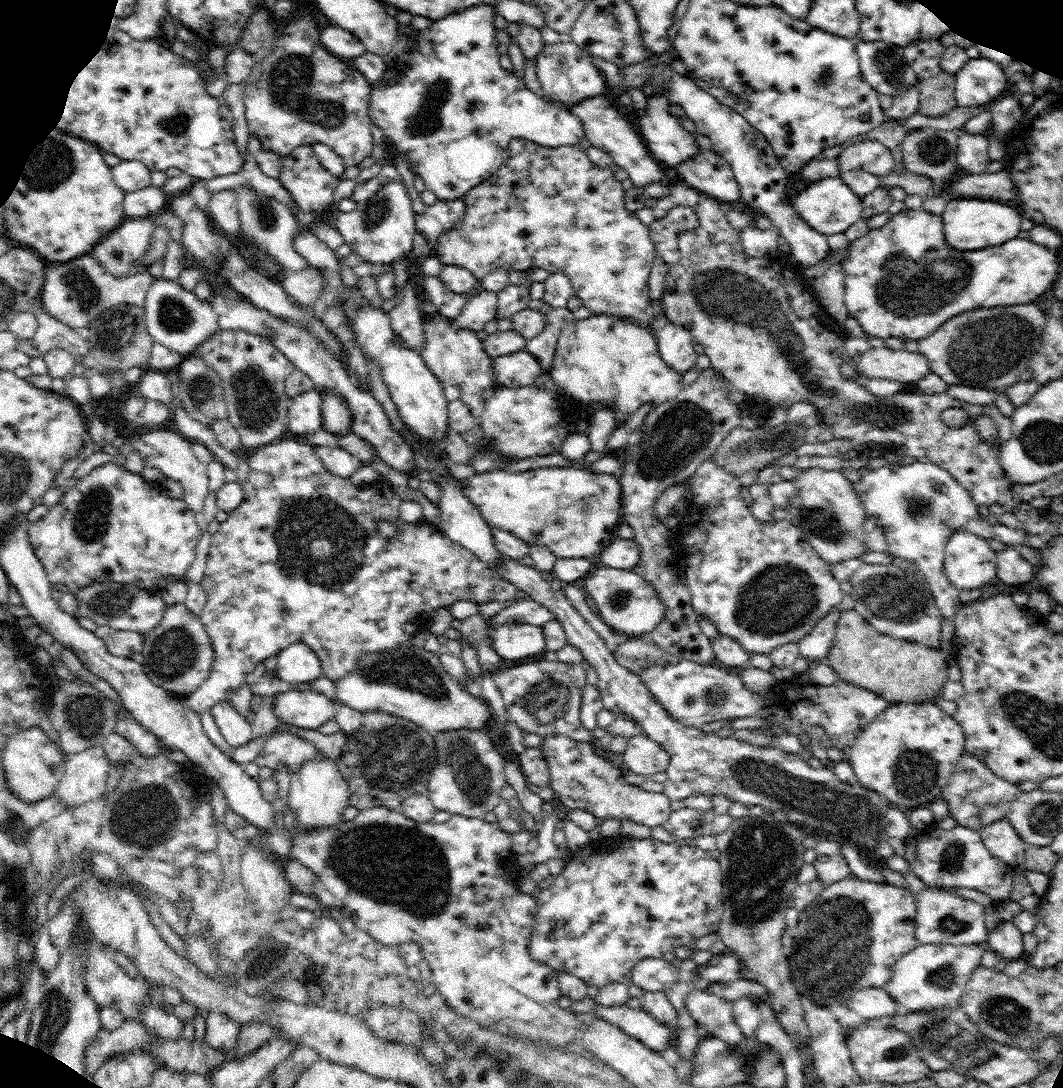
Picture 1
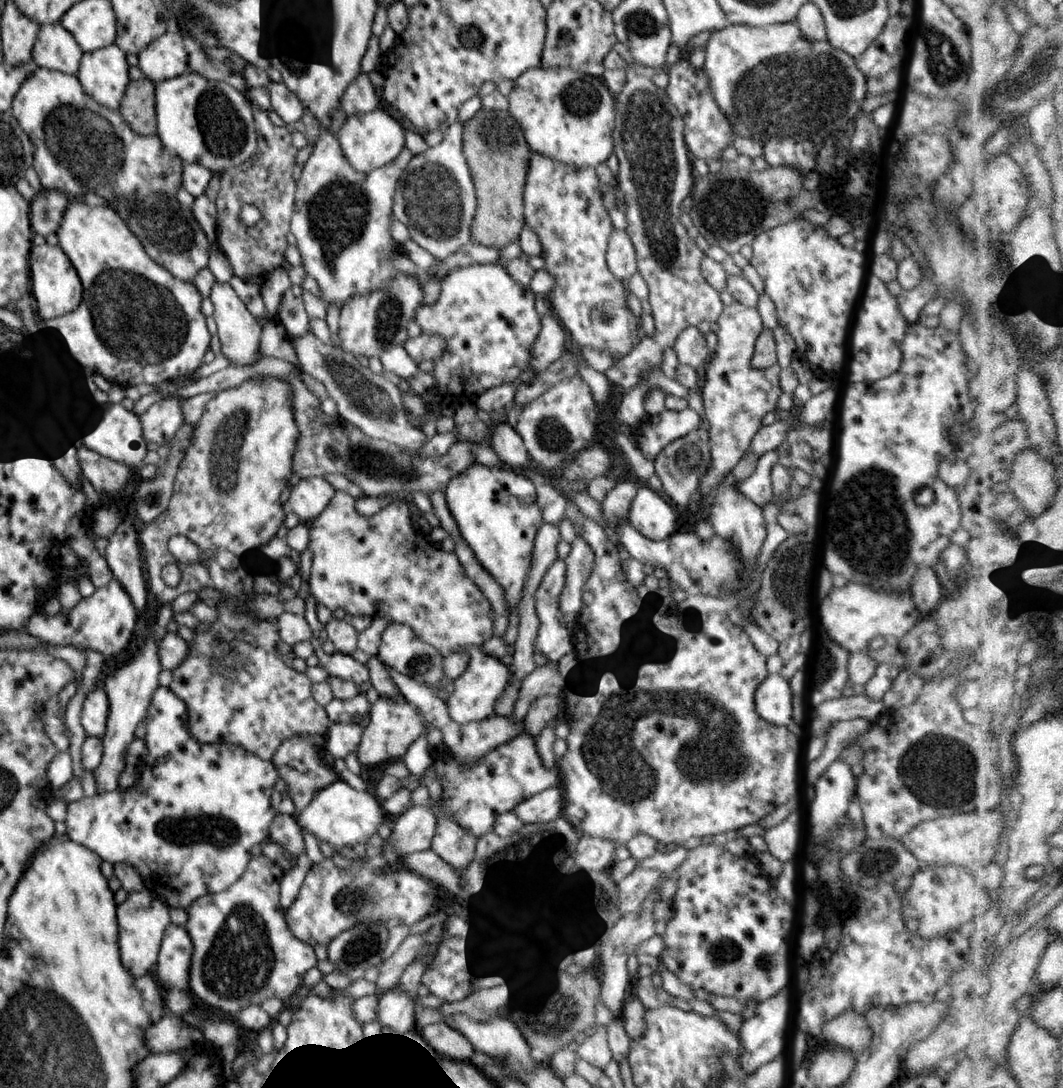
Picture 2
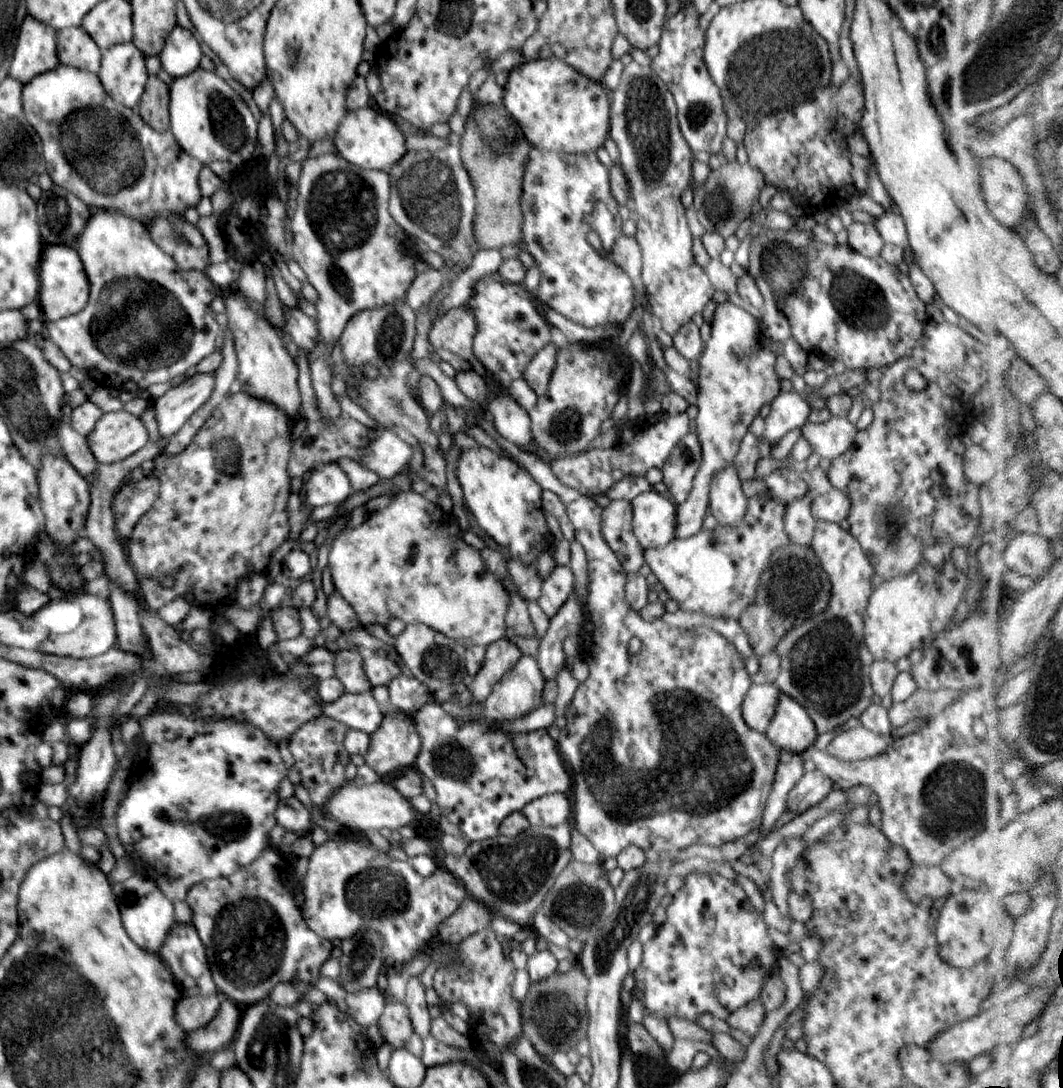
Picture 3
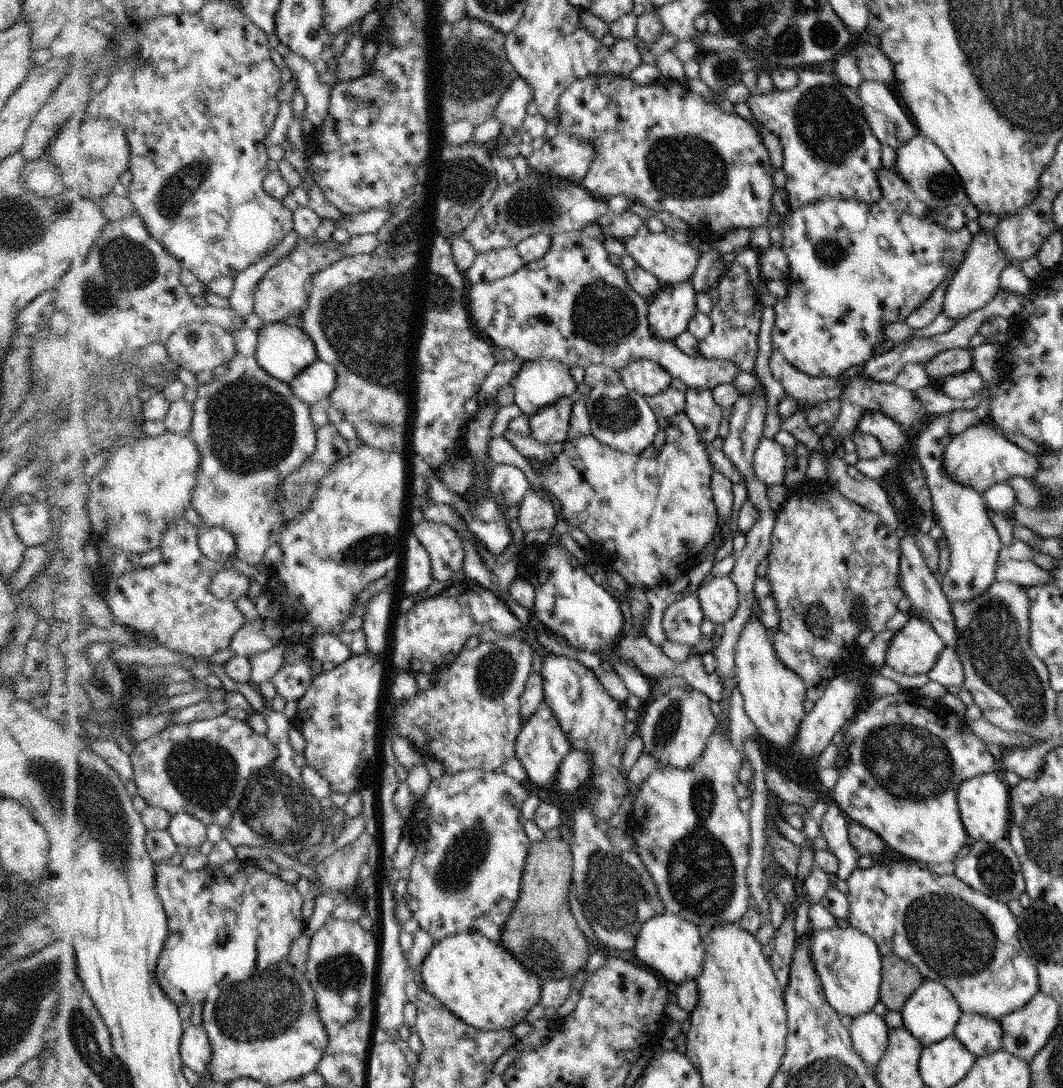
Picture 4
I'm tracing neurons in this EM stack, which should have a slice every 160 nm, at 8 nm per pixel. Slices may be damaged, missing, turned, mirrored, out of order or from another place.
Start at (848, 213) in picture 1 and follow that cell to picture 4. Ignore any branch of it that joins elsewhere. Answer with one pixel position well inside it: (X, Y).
(913, 647)

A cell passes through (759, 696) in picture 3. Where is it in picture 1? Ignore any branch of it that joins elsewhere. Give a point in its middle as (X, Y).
(298, 664)

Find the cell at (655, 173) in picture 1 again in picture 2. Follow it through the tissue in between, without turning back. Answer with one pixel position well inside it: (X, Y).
(129, 689)

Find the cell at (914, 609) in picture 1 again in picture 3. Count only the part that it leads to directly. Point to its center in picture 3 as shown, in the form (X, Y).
(432, 200)

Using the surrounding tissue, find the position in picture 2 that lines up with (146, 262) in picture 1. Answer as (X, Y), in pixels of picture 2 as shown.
(456, 1015)

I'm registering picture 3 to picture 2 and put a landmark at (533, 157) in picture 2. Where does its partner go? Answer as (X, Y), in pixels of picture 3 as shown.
(523, 151)

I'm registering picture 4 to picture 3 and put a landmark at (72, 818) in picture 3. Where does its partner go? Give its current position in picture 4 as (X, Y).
(990, 273)

